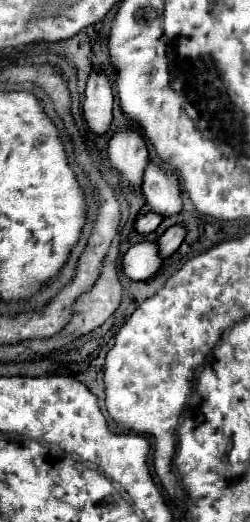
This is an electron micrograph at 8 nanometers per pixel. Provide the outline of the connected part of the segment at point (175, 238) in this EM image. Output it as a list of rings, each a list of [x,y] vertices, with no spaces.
[[[182,224],[170,226],[160,238],[160,254],[162,256],[170,256],[172,252],[176,252],[180,248],[184,236],[186,236],[186,228]]]

